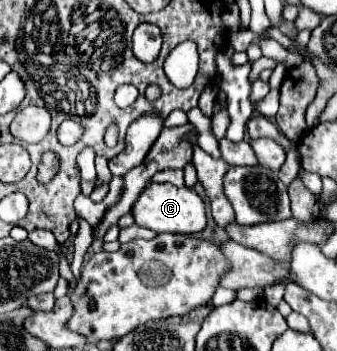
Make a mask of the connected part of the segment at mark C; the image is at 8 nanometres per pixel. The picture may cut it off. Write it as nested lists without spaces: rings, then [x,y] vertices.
[[[151,183],[143,189],[139,199],[135,201],[131,209],[135,223],[147,229],[153,229],[155,233],[201,233],[205,229],[207,217],[205,217],[205,203],[191,187],[175,187],[171,183]]]

